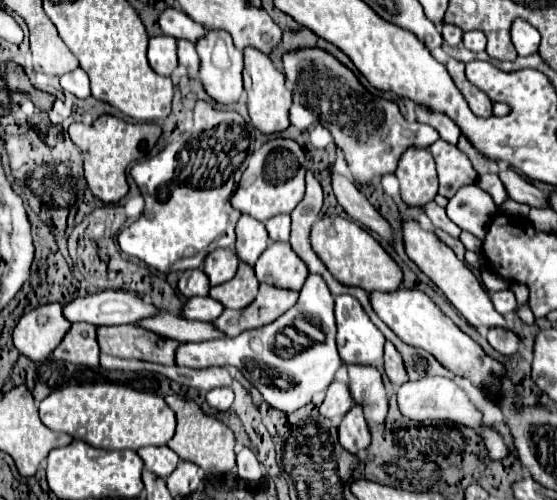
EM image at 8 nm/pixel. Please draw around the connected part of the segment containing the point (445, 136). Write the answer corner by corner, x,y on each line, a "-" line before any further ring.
417,106
417,122
433,126
439,132
441,140
445,140
449,144
459,142
459,134
461,134
459,126
453,120
449,120
445,114
435,114
435,112
429,112
429,110

